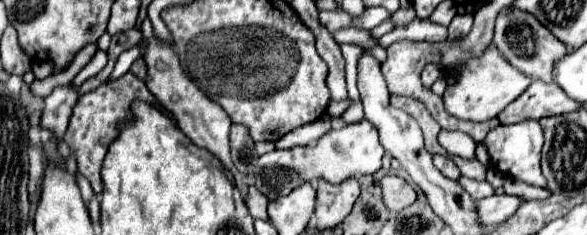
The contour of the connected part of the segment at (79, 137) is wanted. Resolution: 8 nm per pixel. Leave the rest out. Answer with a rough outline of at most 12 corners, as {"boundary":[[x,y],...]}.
{"boundary":[[131,71],[81,95],[65,143],[79,175],[103,191],[101,163],[137,99],[167,117]]}

